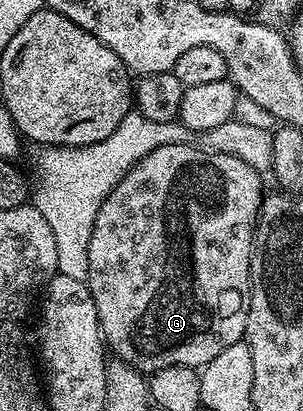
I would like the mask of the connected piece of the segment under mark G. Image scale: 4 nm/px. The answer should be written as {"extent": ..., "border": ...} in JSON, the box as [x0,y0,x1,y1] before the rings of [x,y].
{"extent":[86,144,265,374],"border":[[[166,144],[145,154],[101,202],[93,238],[89,238],[86,283],[99,311],[106,347],[144,374],[165,370],[165,366],[202,369],[221,350],[240,343],[247,330],[251,249],[265,195],[264,177],[233,154],[194,148],[193,144]]]}

